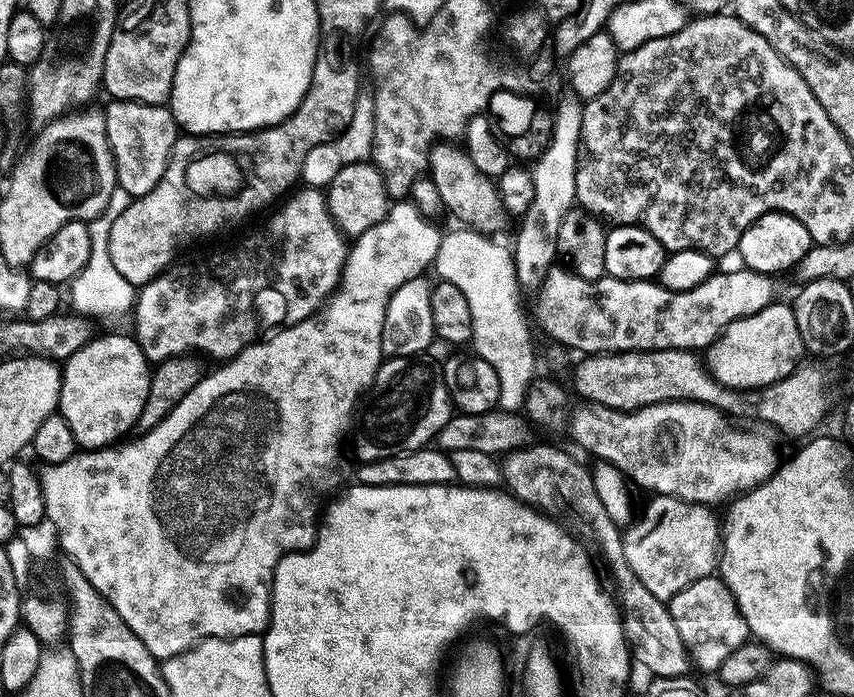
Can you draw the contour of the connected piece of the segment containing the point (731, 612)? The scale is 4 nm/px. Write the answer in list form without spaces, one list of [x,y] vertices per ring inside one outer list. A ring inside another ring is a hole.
[[[719,575],[698,578],[698,582],[674,594],[674,598],[667,601],[667,605],[670,618],[674,618],[678,634],[682,634],[691,661],[704,672],[715,673],[722,666],[722,662],[726,662],[726,657],[738,650],[738,646],[749,643],[750,633],[746,618],[742,618],[734,594],[730,594]]]

